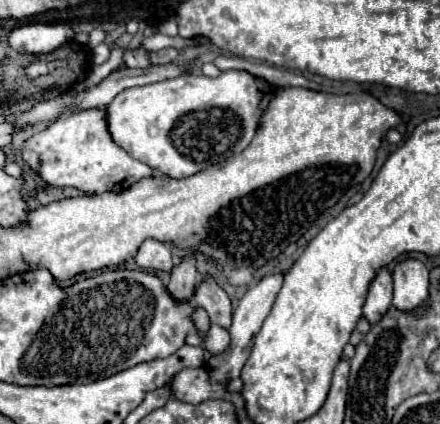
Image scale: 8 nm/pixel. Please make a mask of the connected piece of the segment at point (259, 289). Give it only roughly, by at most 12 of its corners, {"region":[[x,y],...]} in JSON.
{"region":[[268,275],[240,299],[230,345],[206,361],[212,383],[240,375],[282,287]]}

